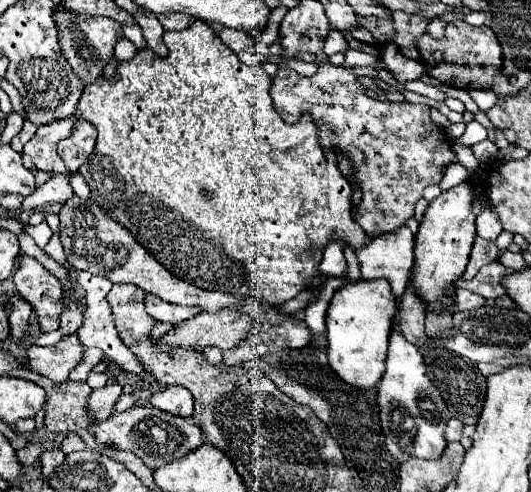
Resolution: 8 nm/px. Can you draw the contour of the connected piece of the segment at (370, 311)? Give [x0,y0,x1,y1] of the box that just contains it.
[326,281,398,389]

